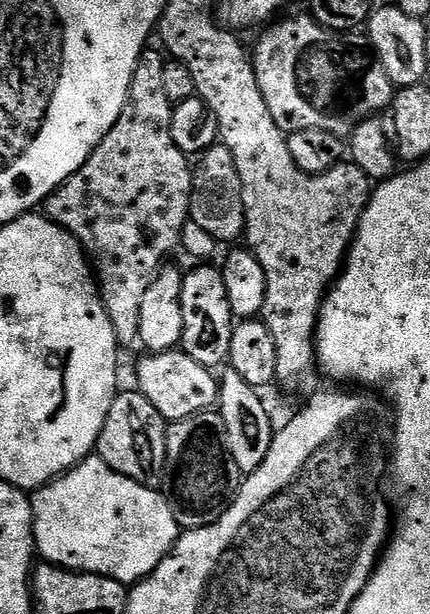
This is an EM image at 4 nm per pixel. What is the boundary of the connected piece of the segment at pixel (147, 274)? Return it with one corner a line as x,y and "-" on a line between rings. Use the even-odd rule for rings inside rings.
146,48
137,61
129,94
115,127
107,131
87,163
83,163
75,175
67,178
43,202
44,216
66,229
81,244
81,250
89,258
101,302
111,319
111,327
115,327
117,343
121,347
138,344
139,311
143,299
166,264
165,256
180,246
181,232
190,220
194,166
187,154
179,151
175,139
171,139
174,102
167,99
167,82
163,80
167,57
160,48
157,49

